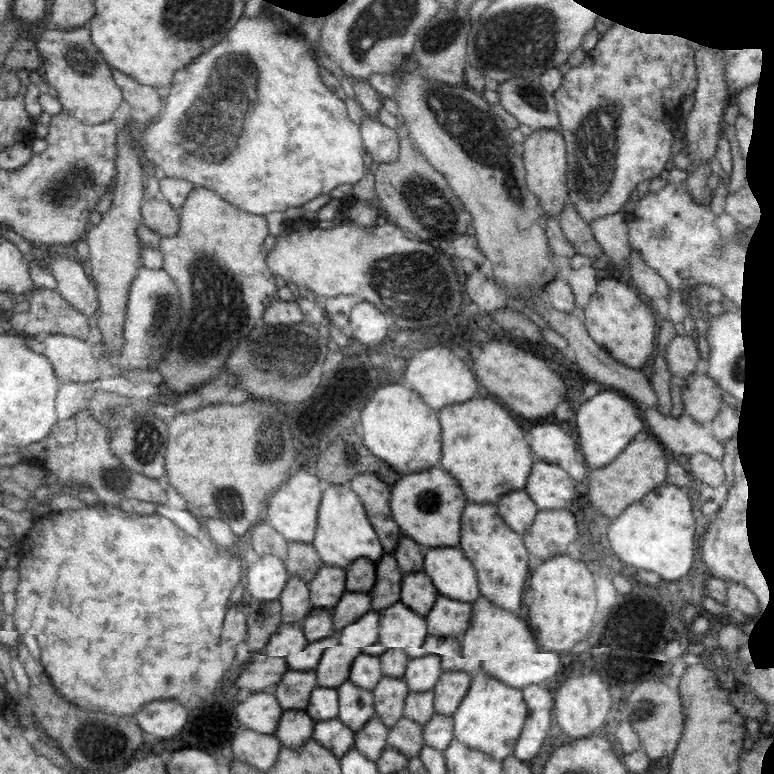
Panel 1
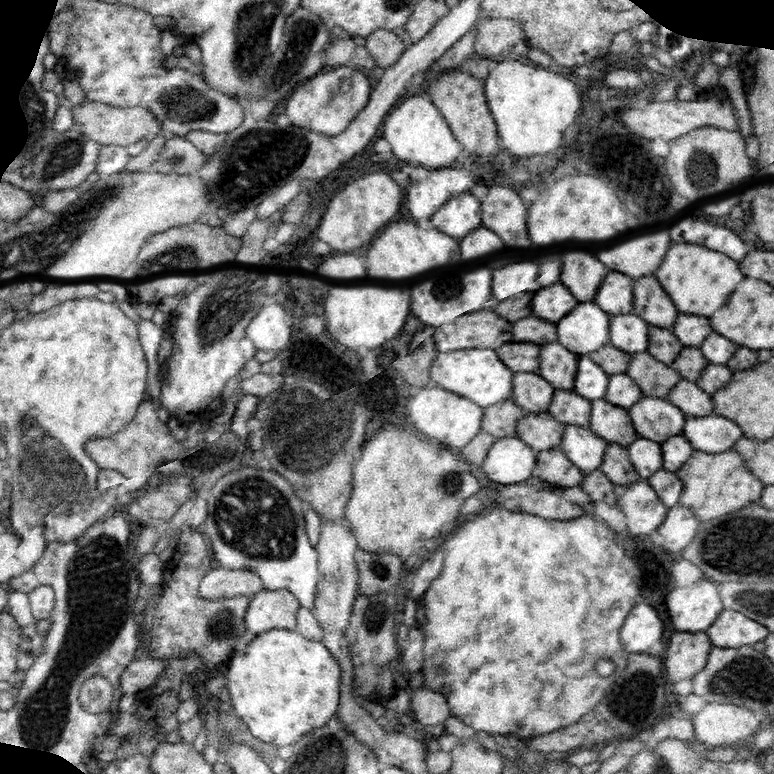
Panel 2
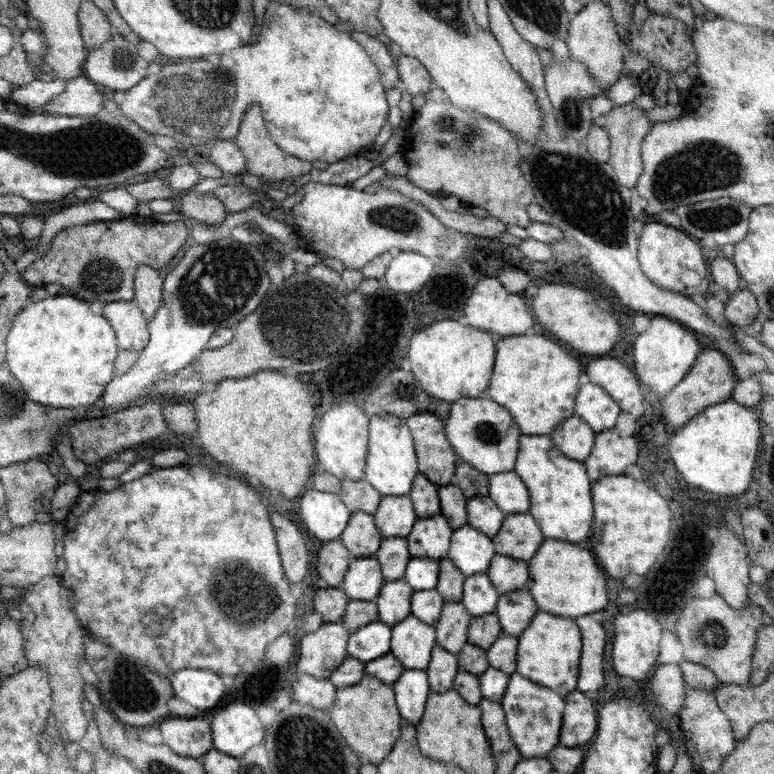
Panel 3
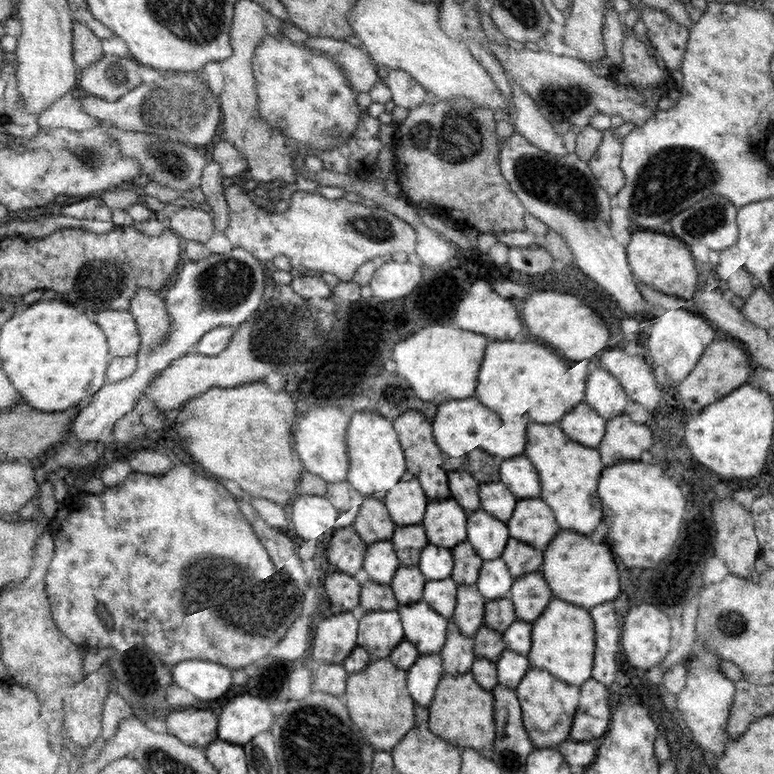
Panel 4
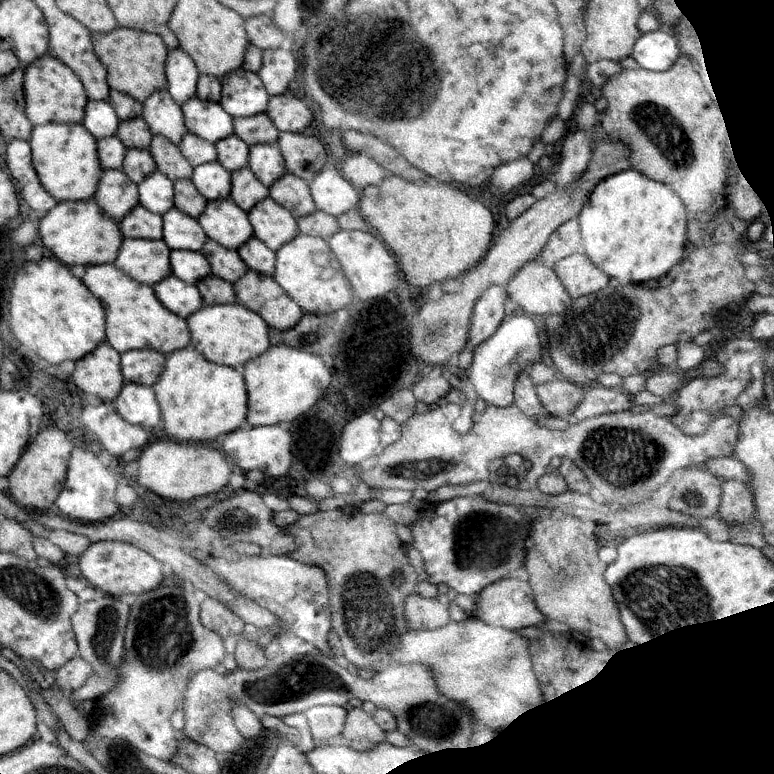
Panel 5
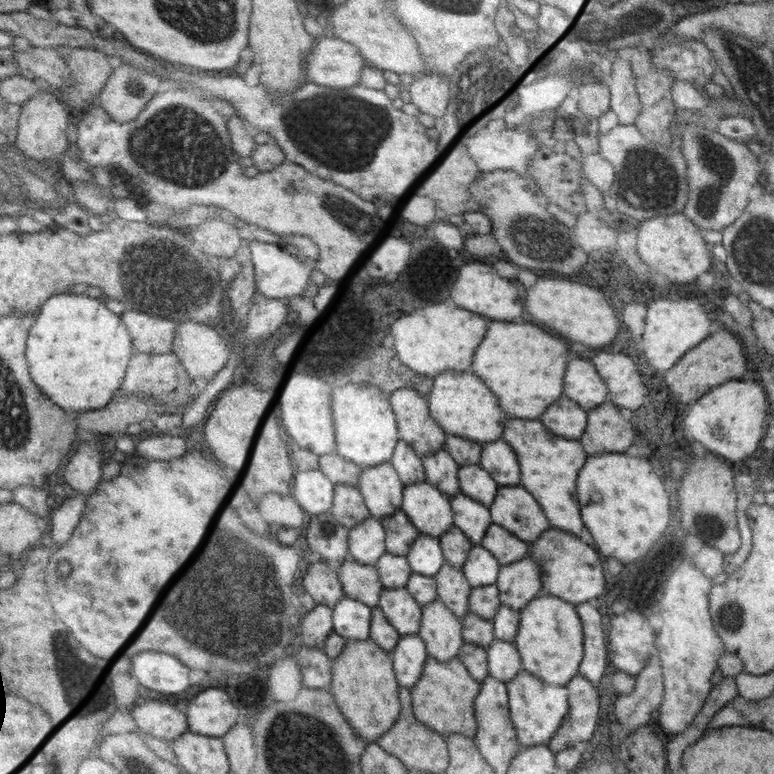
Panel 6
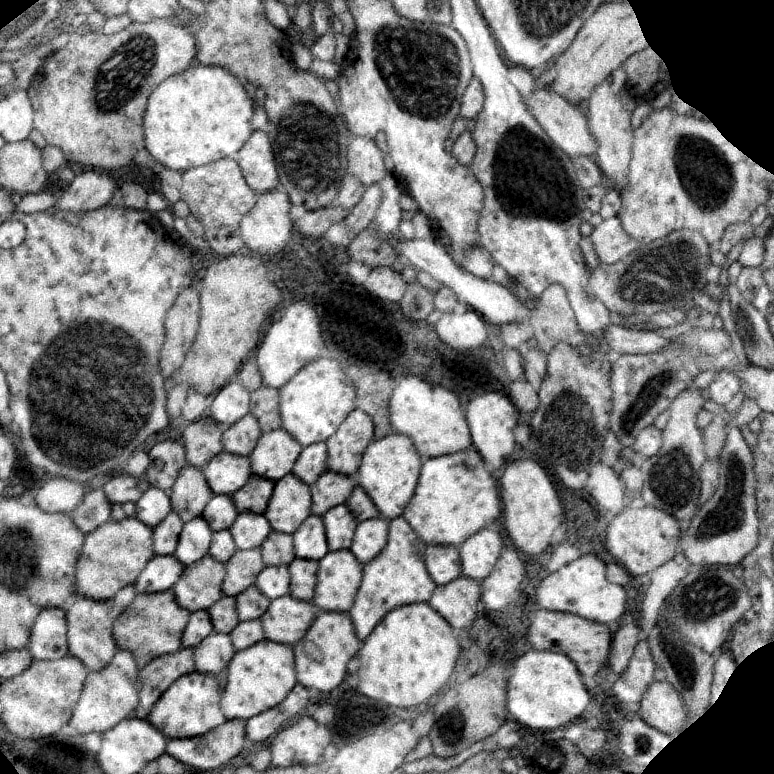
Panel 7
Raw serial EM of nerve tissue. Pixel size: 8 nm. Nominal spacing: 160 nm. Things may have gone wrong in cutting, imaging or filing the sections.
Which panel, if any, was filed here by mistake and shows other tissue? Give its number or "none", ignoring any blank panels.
none

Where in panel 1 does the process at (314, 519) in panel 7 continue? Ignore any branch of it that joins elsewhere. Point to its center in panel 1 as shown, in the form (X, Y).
(403, 631)

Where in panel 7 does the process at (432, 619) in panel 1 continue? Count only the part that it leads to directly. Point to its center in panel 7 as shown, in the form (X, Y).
(338, 573)

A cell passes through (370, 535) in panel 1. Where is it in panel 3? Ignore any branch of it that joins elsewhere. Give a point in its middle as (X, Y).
(393, 464)

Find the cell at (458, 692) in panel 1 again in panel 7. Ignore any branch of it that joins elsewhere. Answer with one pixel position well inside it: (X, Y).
(286, 620)

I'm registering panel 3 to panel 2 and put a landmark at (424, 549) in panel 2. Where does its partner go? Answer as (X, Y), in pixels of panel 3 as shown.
(221, 458)

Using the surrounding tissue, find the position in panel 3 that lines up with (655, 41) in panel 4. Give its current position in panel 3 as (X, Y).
(666, 34)

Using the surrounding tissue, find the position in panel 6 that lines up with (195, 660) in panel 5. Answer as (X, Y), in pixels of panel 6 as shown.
(641, 134)

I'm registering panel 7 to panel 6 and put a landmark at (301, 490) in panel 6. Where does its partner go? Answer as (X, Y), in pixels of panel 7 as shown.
(222, 398)

